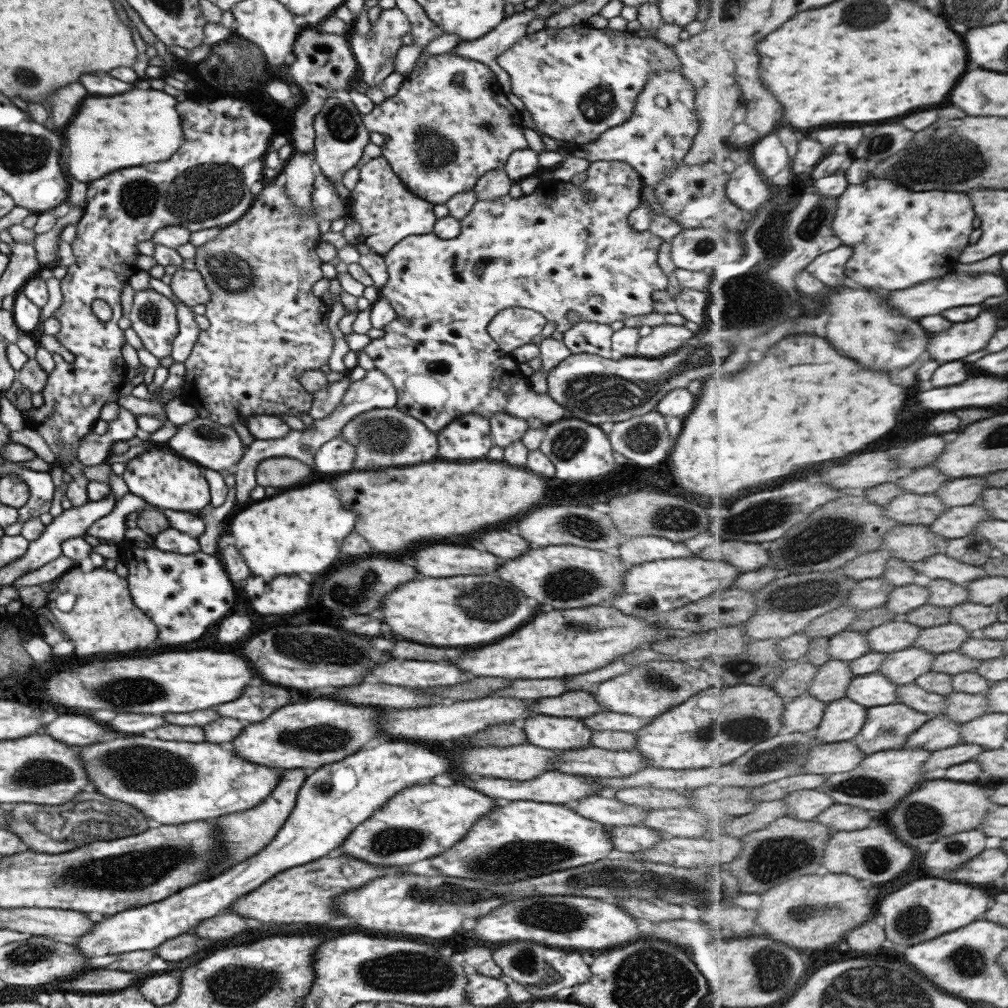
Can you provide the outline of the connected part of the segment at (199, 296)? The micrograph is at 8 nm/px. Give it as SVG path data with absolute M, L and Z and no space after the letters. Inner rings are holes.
M179 268L172 277L170 284L173 293L188 306L204 304L211 299L210 291L203 276L198 270Z

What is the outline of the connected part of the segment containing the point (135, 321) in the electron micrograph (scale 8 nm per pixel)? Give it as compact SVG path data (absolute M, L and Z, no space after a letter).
M151 287L135 292L127 318L141 338L144 349L159 359L171 356L179 323L175 304L168 297Z

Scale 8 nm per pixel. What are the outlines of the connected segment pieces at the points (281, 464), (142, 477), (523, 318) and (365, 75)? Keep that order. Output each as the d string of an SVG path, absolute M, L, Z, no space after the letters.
M272 457L263 460L255 472L258 486L274 486L290 488L296 484L304 484L315 472L301 460L290 457Z
M154 444L142 454L125 463L121 476L131 493L141 496L150 504L150 508L168 509L198 513L207 504L211 504L208 481L202 476L200 466L172 452L164 445Z
M511 307L501 310L489 323L488 334L500 345L500 350L511 353L527 345L546 325L546 317L534 309Z
M397 6L390 10L383 10L378 20L372 23L372 37L362 36L354 33L348 40L352 56L359 66L359 79L369 85L376 87L380 85L386 77L393 74L393 63L400 47L404 45L404 36L411 32L411 22L406 13Z

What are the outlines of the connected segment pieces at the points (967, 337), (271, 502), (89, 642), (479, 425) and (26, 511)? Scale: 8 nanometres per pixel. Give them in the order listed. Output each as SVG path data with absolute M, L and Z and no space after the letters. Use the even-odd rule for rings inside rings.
M1000 310L984 312L982 318L974 322L960 322L950 332L934 334L930 338L930 352L936 360L954 362L958 358L966 358L974 352L988 348L990 340L998 332L998 320L1002 318Z
M314 482L302 488L274 494L261 501L251 502L225 525L225 531L235 538L252 575L270 582L278 574L320 574L335 564L340 557L344 538L354 530L356 512L346 510L332 484Z
M75 566L56 581L57 587L48 593L45 604L56 617L65 638L76 642L76 654L84 658L120 656L138 650L146 650L154 640L158 640L157 628L152 619L135 604L128 590L127 578L119 576L105 567L82 572ZM70 593L76 597L74 607L69 612L56 607L56 599L61 594Z
M463 414L438 432L440 458L478 460L488 454L493 438L489 418L479 414Z
M2 462L2 464L5 468L5 474L17 474L29 486L31 495L26 504L17 510L18 521L26 524L48 512L55 489L50 470L42 472L32 469L20 469L15 464L5 464L5 462Z

